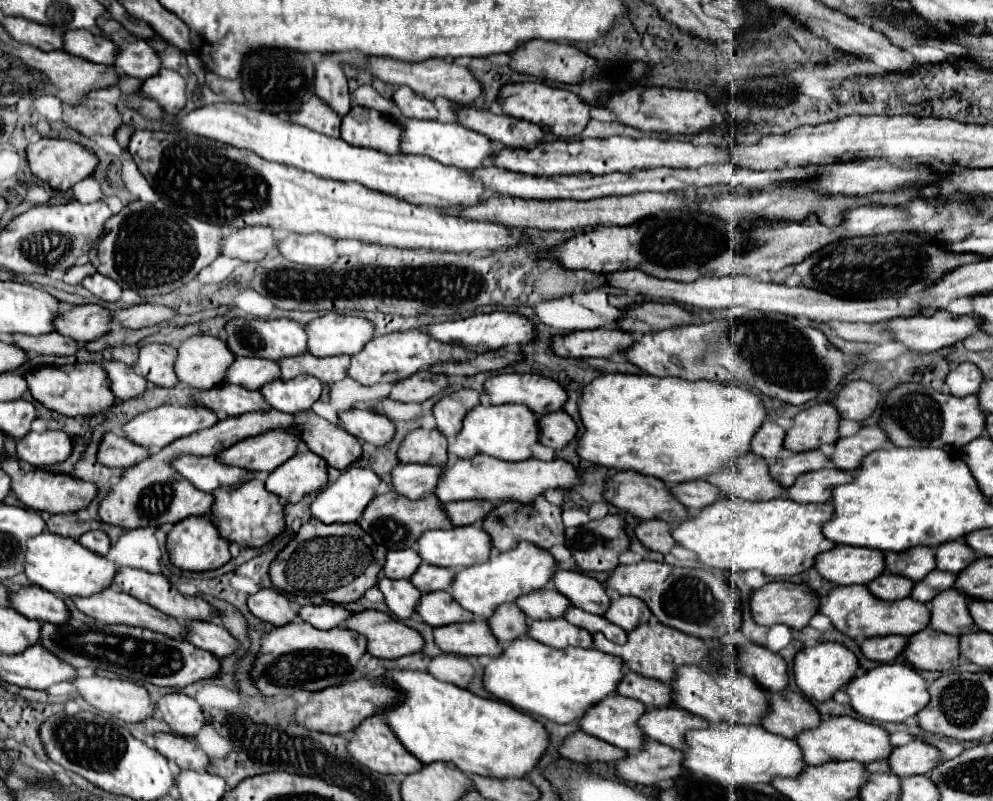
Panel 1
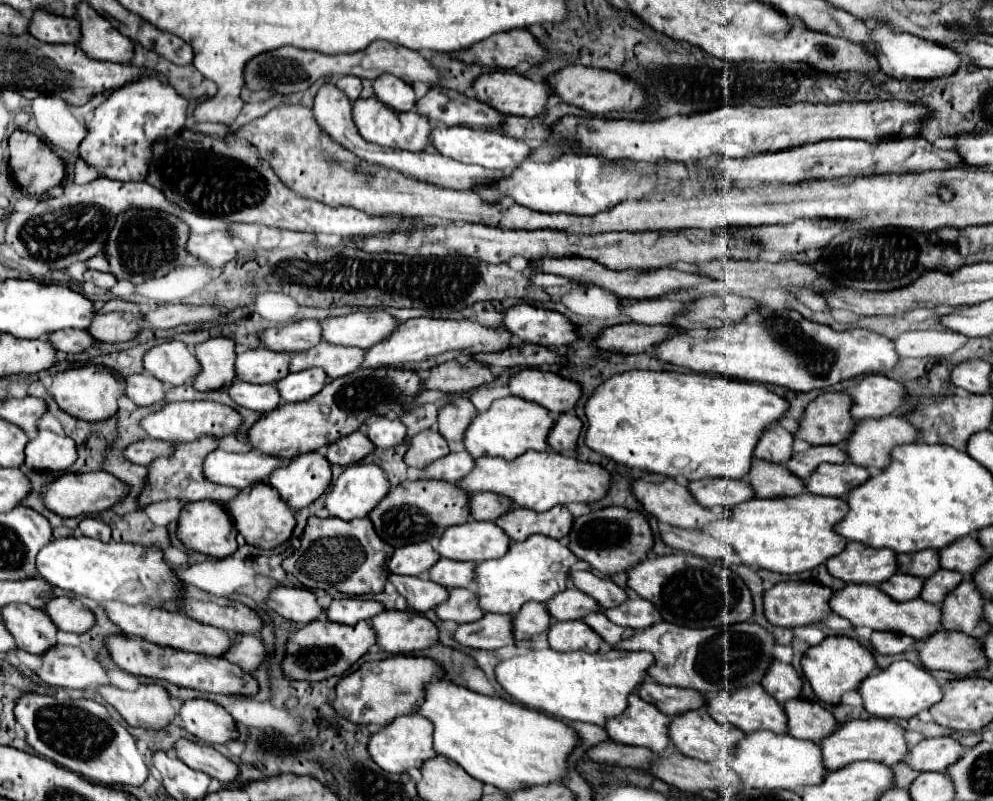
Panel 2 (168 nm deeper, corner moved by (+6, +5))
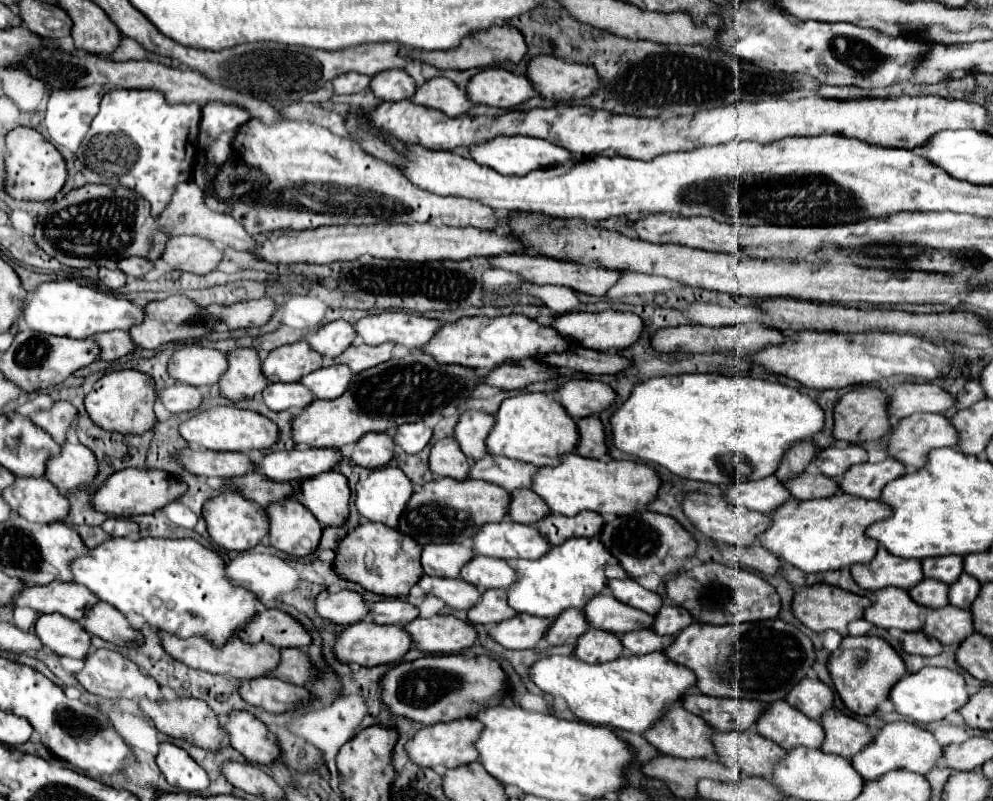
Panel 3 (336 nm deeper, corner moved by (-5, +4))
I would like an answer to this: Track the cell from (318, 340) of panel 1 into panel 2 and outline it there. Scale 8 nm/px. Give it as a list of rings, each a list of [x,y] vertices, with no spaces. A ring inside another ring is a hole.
[[[356,311],[320,321],[322,339],[332,345],[368,349],[394,331],[394,319],[386,311]]]

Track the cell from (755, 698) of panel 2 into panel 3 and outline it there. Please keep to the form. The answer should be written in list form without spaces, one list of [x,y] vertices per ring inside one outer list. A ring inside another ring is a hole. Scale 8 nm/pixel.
[[[785,700],[769,704],[767,712],[763,712],[761,720],[755,724],[755,730],[783,750],[797,746],[819,750],[823,744],[823,726],[791,708]]]

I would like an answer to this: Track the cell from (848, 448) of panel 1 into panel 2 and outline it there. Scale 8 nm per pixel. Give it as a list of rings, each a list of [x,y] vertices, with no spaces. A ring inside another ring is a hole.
[[[888,415],[884,419],[864,419],[858,423],[844,449],[854,465],[878,473],[888,465],[892,447],[912,441],[916,441],[916,429],[906,419]]]

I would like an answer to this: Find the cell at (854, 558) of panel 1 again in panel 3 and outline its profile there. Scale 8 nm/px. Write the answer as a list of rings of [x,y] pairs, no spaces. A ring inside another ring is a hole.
[[[879,546],[877,556],[869,564],[851,566],[851,576],[861,588],[871,592],[887,586],[911,590],[915,584],[923,580],[923,570],[921,560],[899,558],[887,552],[887,548]]]

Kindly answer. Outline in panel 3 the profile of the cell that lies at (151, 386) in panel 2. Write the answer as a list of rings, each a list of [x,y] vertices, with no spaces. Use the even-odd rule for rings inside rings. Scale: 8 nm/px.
[[[177,382],[171,388],[165,388],[163,392],[157,394],[157,400],[171,412],[171,414],[179,414],[179,412],[191,412],[197,410],[203,404],[203,394],[199,388],[195,386],[187,386]]]

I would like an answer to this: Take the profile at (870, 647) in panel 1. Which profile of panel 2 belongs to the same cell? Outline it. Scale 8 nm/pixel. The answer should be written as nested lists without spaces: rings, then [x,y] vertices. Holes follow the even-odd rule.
[[[874,631],[872,637],[870,637],[870,643],[880,655],[896,655],[896,653],[902,653],[908,647],[912,647],[916,641],[908,635],[902,635],[902,633]]]

